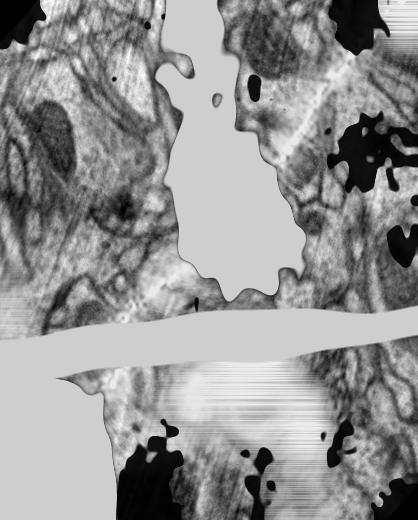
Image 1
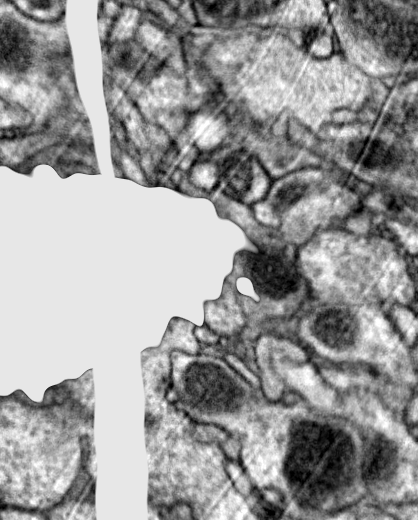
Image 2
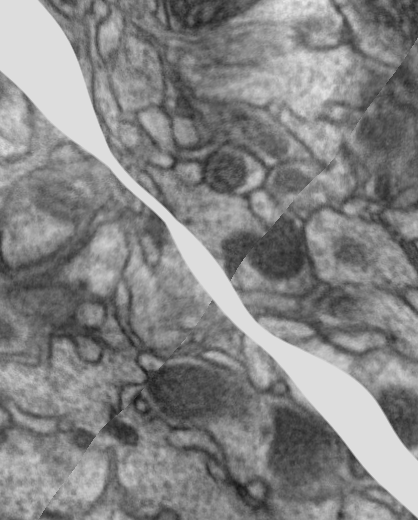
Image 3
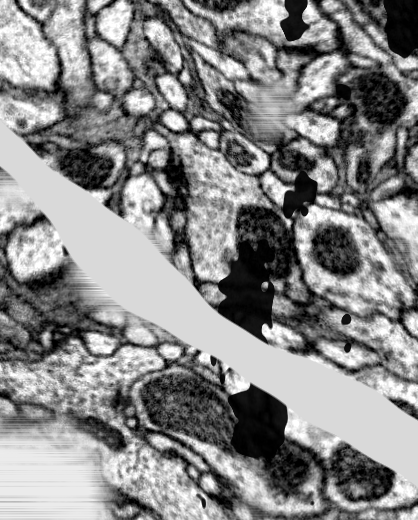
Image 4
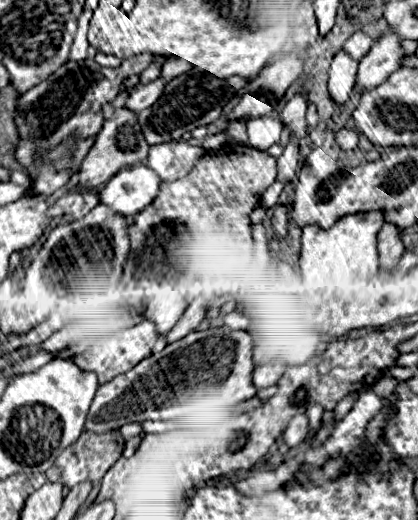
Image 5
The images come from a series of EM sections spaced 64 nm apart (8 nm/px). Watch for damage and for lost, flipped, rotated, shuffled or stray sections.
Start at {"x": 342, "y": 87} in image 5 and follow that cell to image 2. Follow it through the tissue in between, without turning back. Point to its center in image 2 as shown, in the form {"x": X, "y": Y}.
{"x": 124, "y": 29}

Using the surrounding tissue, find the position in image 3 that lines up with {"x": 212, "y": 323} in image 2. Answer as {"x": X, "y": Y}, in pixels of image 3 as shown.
{"x": 160, "y": 349}

